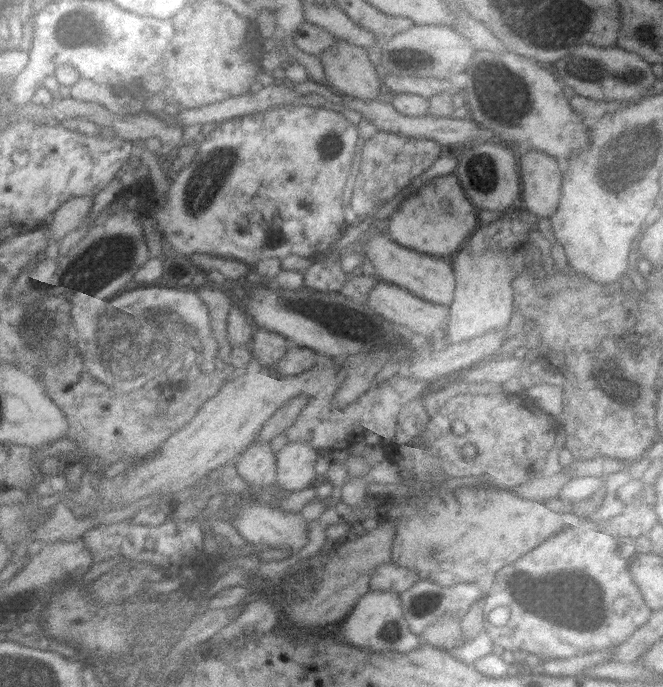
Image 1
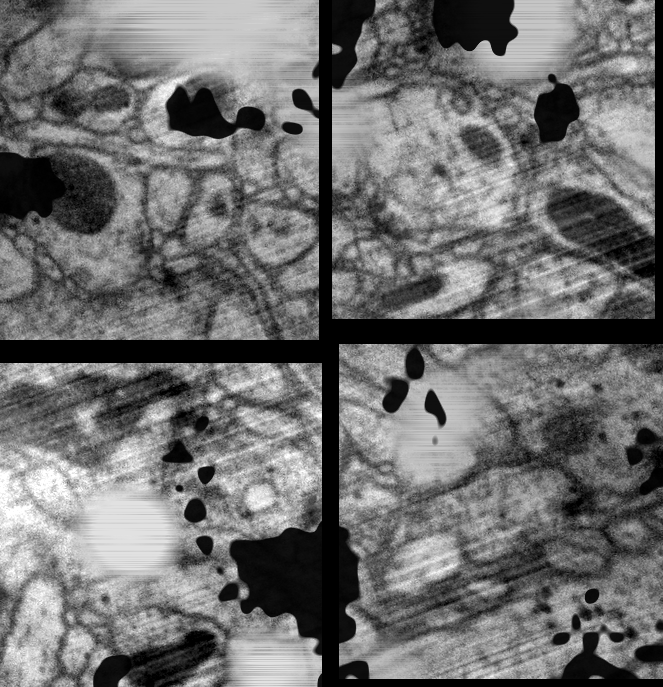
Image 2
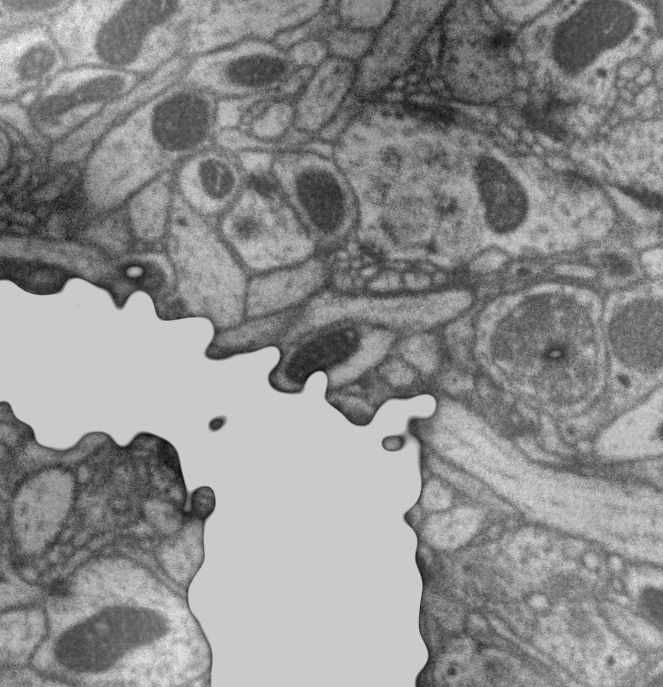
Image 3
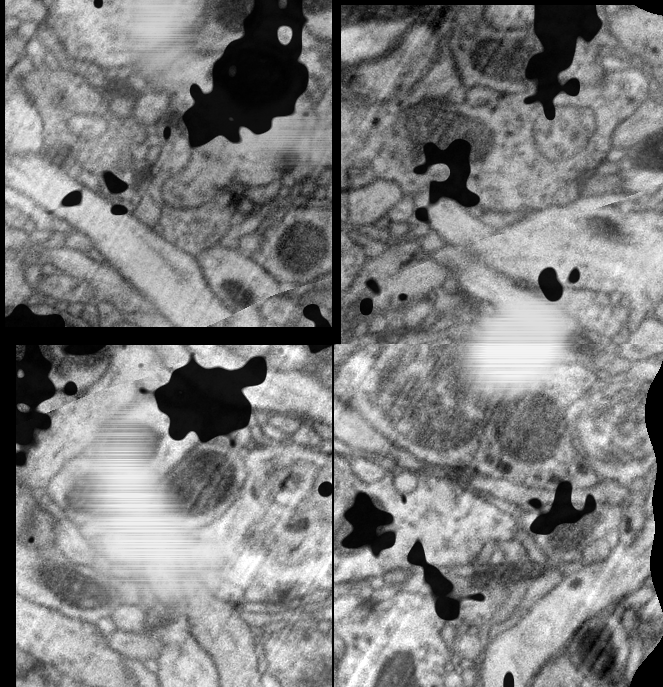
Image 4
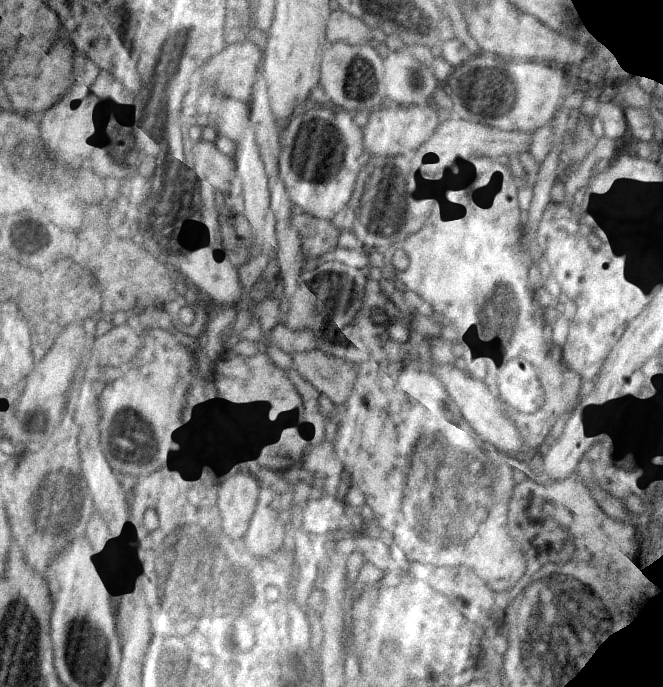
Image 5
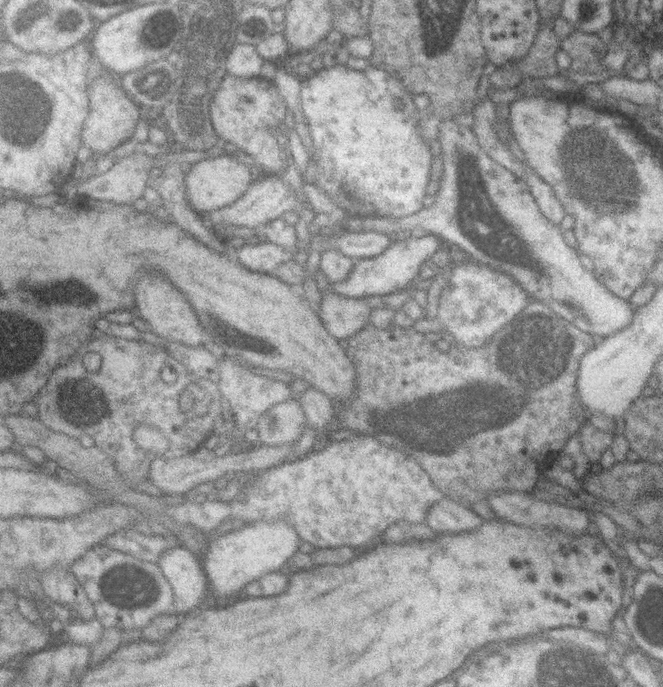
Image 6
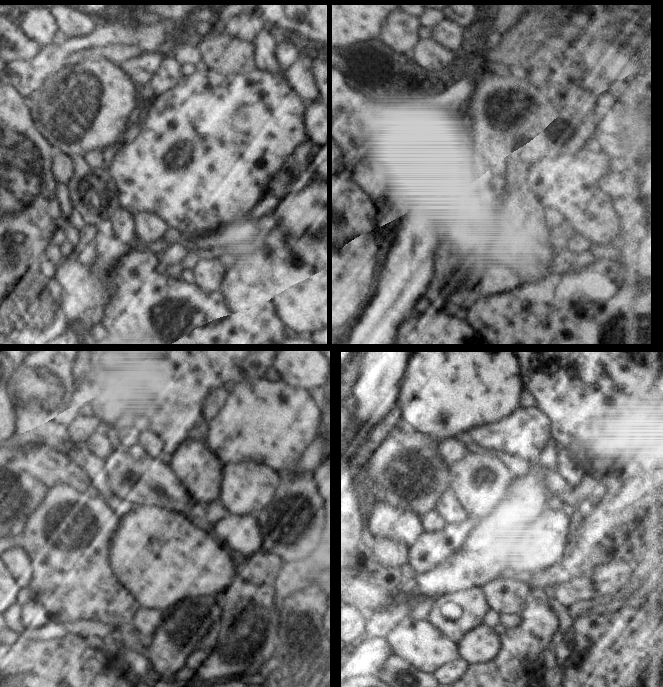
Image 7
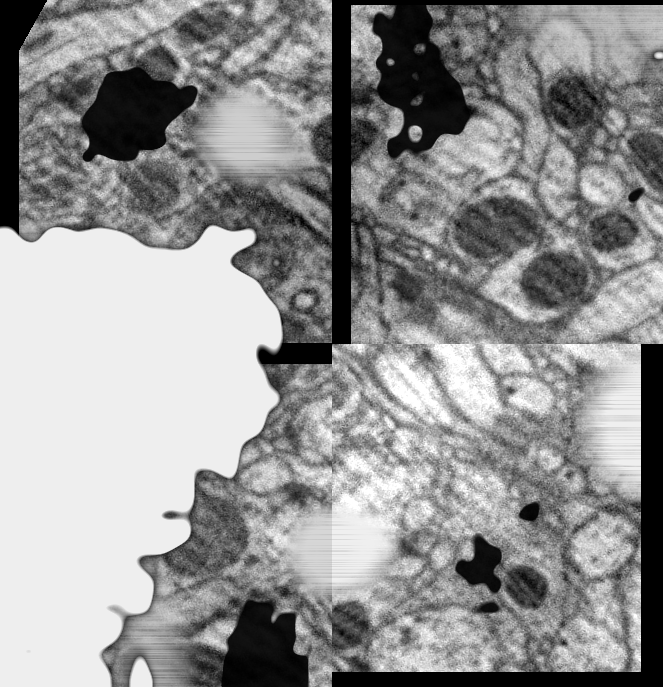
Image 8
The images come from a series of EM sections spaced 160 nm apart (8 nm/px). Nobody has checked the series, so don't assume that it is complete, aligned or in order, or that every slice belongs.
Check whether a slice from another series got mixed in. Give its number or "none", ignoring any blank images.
7

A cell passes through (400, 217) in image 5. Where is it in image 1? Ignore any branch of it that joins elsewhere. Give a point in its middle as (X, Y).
(390, 163)

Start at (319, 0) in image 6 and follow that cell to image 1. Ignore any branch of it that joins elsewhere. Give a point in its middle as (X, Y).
(348, 71)

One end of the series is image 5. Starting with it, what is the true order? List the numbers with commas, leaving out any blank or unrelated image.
5, 8, 4, 3, 1, 2, 6

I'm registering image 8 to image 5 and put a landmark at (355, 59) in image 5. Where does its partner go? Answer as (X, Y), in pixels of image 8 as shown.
(634, 228)

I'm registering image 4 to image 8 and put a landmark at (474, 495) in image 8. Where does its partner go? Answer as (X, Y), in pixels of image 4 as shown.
(135, 174)

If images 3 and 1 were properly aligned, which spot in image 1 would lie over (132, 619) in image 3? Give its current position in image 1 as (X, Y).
(559, 589)

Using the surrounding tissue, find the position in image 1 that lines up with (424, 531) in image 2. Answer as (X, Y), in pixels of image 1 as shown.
(303, 516)

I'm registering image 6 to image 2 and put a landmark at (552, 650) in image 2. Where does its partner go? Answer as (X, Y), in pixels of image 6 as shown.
(394, 638)

